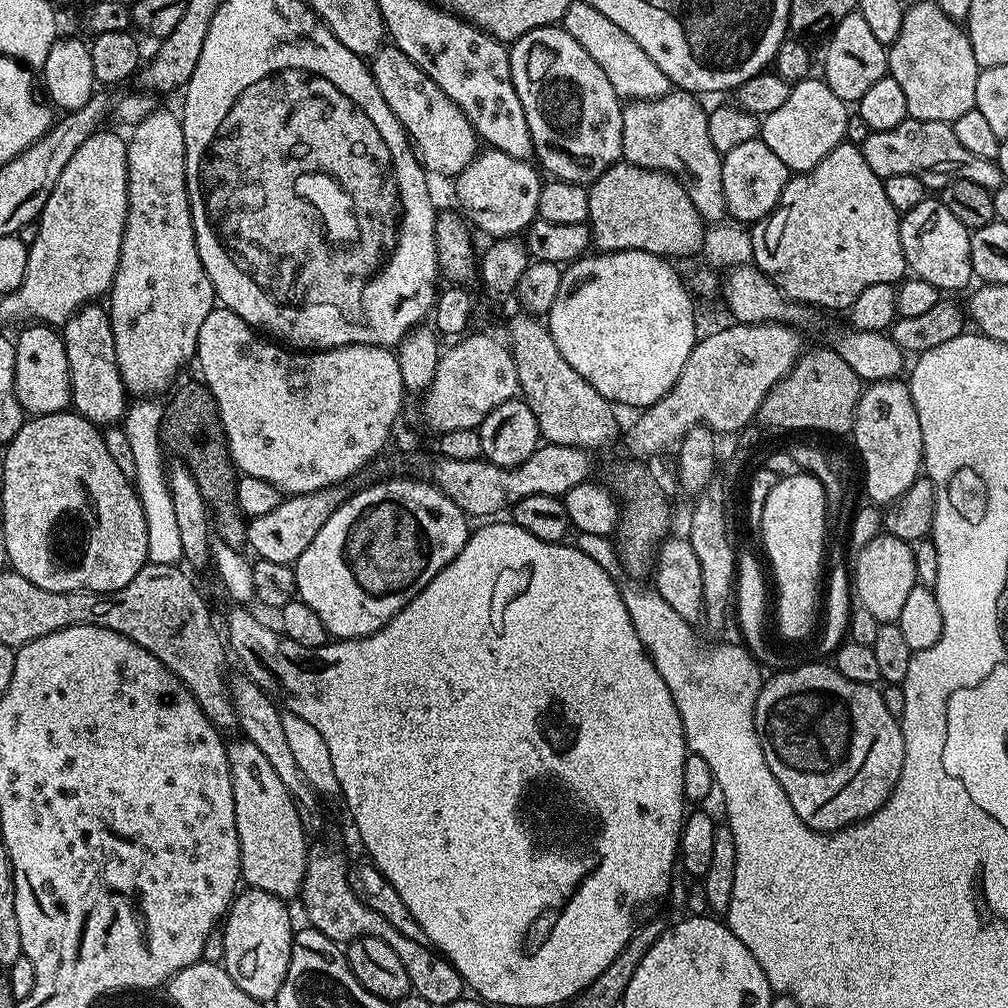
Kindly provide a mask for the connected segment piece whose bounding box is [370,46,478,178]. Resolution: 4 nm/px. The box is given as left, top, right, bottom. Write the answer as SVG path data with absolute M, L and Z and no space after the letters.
M385 46L371 59L372 75L386 98L386 106L394 110L398 122L404 127L408 139L420 161L429 173L441 172L455 178L478 155L476 126L444 91L433 82L402 50Z

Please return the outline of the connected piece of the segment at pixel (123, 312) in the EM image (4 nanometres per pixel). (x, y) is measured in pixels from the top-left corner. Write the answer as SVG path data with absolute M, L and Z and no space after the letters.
M154 110L131 132L132 140L130 136L127 141L128 216L124 222L120 261L110 289L112 308L107 309L107 314L112 321L116 361L125 389L131 395L133 392L136 398L156 398L152 396L159 392L167 393L177 383L176 375L180 367L195 357L202 322L206 322L206 314L217 307L218 301L196 245L196 231L188 201L186 146L181 117L177 113L175 116L172 112Z

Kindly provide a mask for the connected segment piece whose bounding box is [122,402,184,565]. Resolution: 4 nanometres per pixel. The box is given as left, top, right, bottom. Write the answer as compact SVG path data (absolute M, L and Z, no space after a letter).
M136 402L125 411L122 417L122 427L126 438L130 438L130 450L134 454L136 474L134 483L136 492L140 495L142 510L146 514L146 550L149 564L175 564L184 560L182 550L182 530L178 530L178 522L174 515L174 502L168 493L168 478L166 468L163 468L165 449L160 438L160 421L162 412L155 408L152 402Z

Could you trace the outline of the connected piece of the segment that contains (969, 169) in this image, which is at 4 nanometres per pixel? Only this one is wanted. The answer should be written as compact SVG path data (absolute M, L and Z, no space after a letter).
M909 118L894 126L894 130L869 131L859 149L866 158L866 166L870 166L870 170L874 170L874 174L881 178L894 174L914 174L925 186L933 190L939 190L955 179L978 182L978 186L995 190L1006 180L995 160L978 158L978 154L970 154L970 150L966 150L966 146L958 142L952 125L942 122Z

